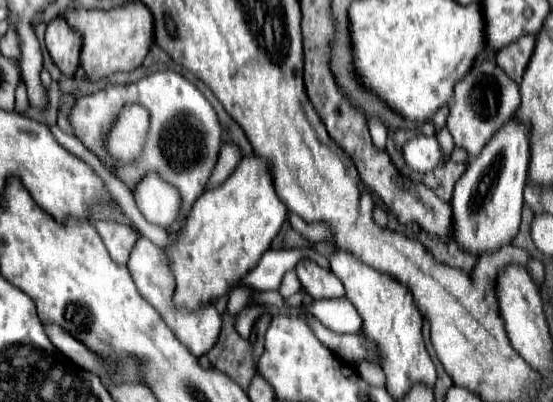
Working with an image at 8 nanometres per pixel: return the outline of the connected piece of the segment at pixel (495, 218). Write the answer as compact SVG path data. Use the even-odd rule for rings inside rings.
M517 118L507 120L493 138L485 144L481 154L469 162L463 178L455 184L451 200L455 232L459 234L459 246L469 254L483 254L499 250L511 244L521 222L523 186L527 182L531 160L529 128Z

